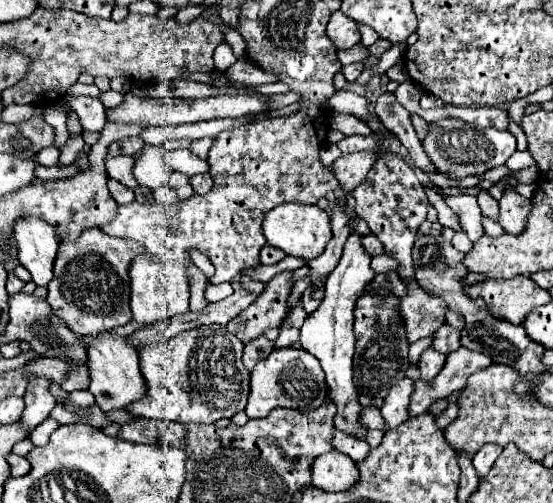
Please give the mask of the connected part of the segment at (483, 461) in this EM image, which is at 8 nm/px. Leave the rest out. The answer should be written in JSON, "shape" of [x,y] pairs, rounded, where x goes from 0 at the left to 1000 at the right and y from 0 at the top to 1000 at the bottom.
{"shape":[[[881,881],[881,885],[873,885],[873,889],[863,897],[863,905],[855,909],[855,924],[859,924],[866,948],[873,948],[873,944],[884,940],[892,917],[906,905],[906,897],[910,897],[910,893],[902,893],[902,885],[892,885],[892,881]]]}

